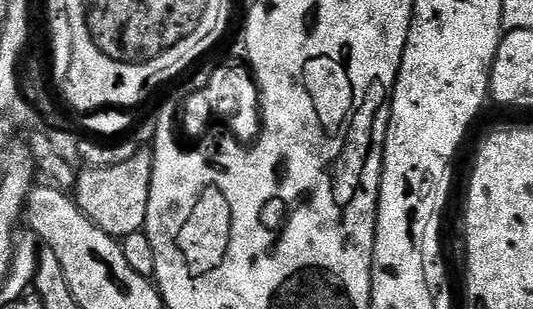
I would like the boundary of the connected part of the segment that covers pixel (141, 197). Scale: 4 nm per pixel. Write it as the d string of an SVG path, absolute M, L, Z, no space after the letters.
M141 151L134 155L134 159L126 159L126 163L118 163L114 167L81 168L74 186L74 200L93 223L102 227L102 231L123 239L144 229L151 182L152 155L151 152Z

